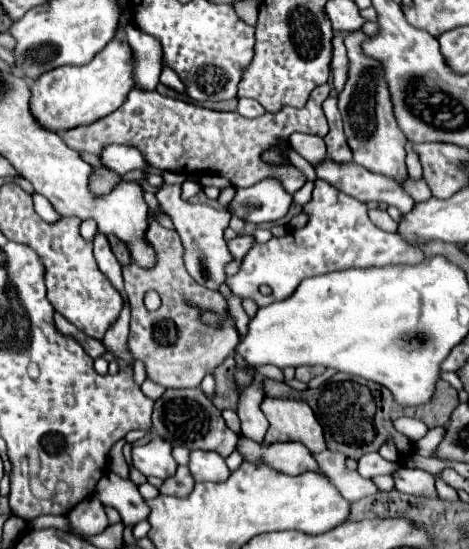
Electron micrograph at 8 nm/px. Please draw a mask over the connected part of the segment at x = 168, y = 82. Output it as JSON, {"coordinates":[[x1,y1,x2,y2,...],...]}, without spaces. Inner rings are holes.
{"coordinates":[[166,68,166,70,162,70,160,82,162,82,164,86,168,86,168,88,172,88,172,90,180,92,180,94,184,94,184,92,186,92,186,88,184,88,184,84,178,80,176,72,172,72,172,70,168,70,168,68]]}

